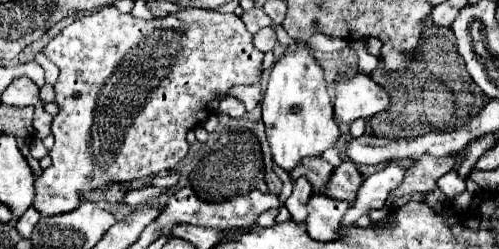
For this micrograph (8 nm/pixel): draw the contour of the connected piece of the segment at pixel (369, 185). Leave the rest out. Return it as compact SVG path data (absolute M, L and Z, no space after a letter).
M389 164L389 166L381 168L379 172L371 174L363 182L363 186L357 194L357 200L347 210L347 214L343 218L343 224L351 226L359 216L367 214L369 210L383 208L389 194L401 186L403 176L405 176L405 168L399 166L399 164Z

